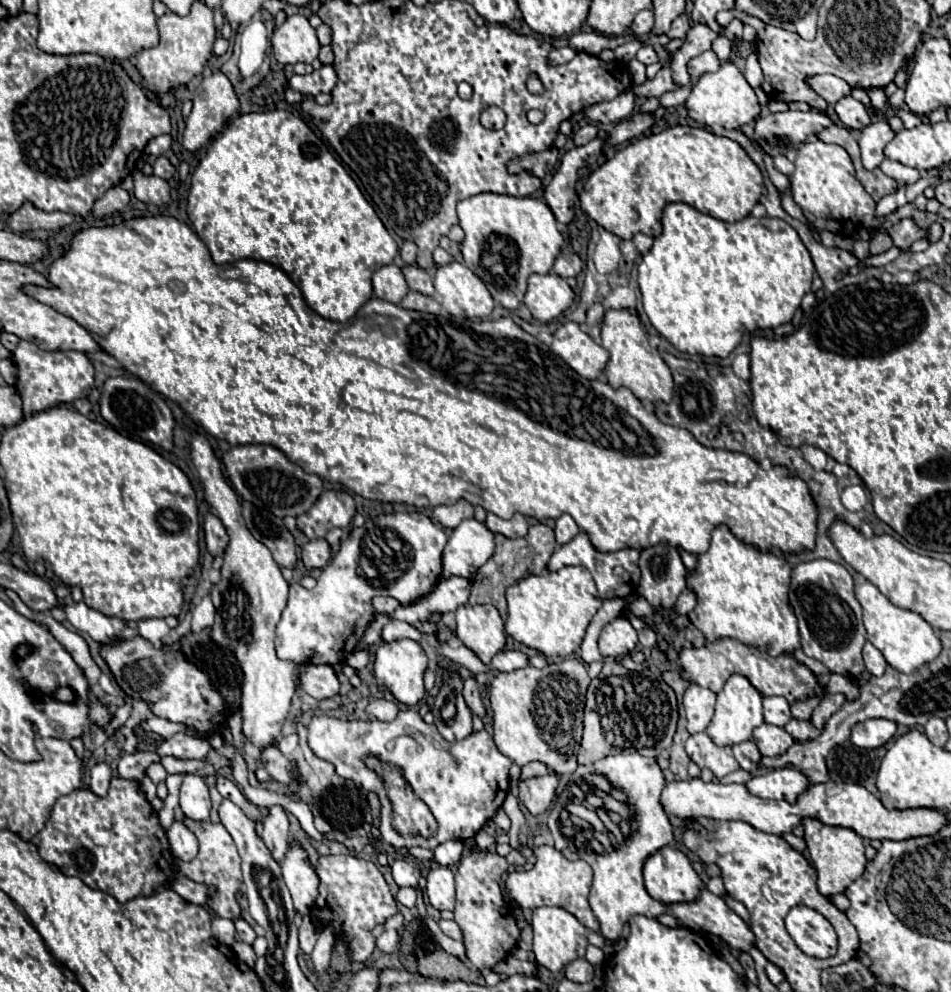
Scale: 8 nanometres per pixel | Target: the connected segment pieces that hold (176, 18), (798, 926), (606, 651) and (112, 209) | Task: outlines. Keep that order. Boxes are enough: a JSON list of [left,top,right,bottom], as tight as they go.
[[135,1,215,95],[785,905,837,959],[599,615,637,655],[93,185,129,217]]

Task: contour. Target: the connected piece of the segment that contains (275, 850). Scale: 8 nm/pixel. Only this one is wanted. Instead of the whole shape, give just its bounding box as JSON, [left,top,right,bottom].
[263,805,289,863]

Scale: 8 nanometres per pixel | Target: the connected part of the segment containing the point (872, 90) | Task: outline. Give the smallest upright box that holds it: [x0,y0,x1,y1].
[865,87,887,111]

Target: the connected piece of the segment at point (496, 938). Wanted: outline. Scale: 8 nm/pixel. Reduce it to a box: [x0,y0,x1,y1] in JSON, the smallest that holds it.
[453,851,525,971]

